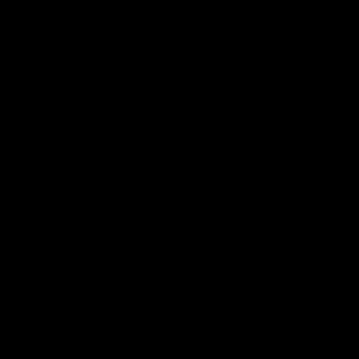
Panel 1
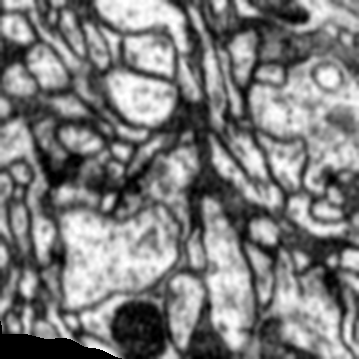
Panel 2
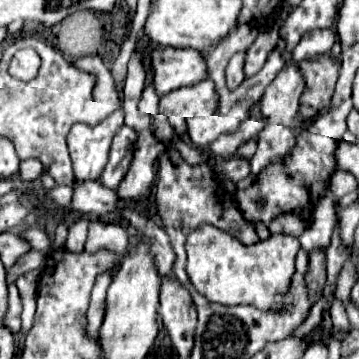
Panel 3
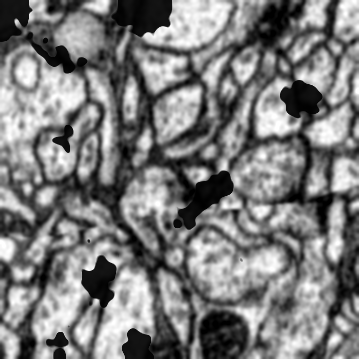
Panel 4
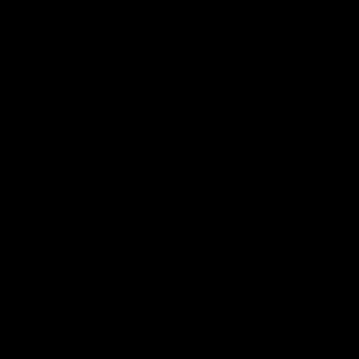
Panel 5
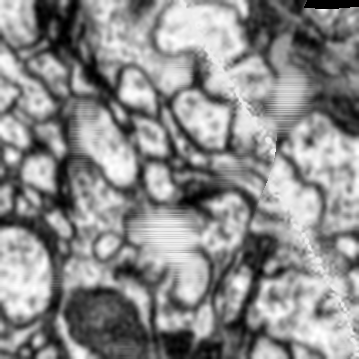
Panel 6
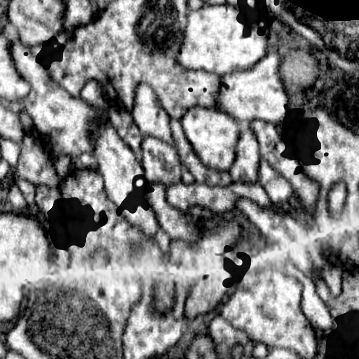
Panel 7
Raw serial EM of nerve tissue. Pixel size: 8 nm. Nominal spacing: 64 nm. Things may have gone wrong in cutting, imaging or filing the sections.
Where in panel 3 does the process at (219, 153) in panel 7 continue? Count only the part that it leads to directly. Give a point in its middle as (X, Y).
(193, 110)

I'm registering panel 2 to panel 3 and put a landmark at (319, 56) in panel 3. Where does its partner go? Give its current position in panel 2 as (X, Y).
(18, 41)

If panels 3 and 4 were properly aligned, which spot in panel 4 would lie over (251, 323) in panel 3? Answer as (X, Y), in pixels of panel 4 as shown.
(252, 321)

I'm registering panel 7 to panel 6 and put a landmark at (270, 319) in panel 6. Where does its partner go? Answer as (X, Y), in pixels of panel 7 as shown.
(245, 318)

